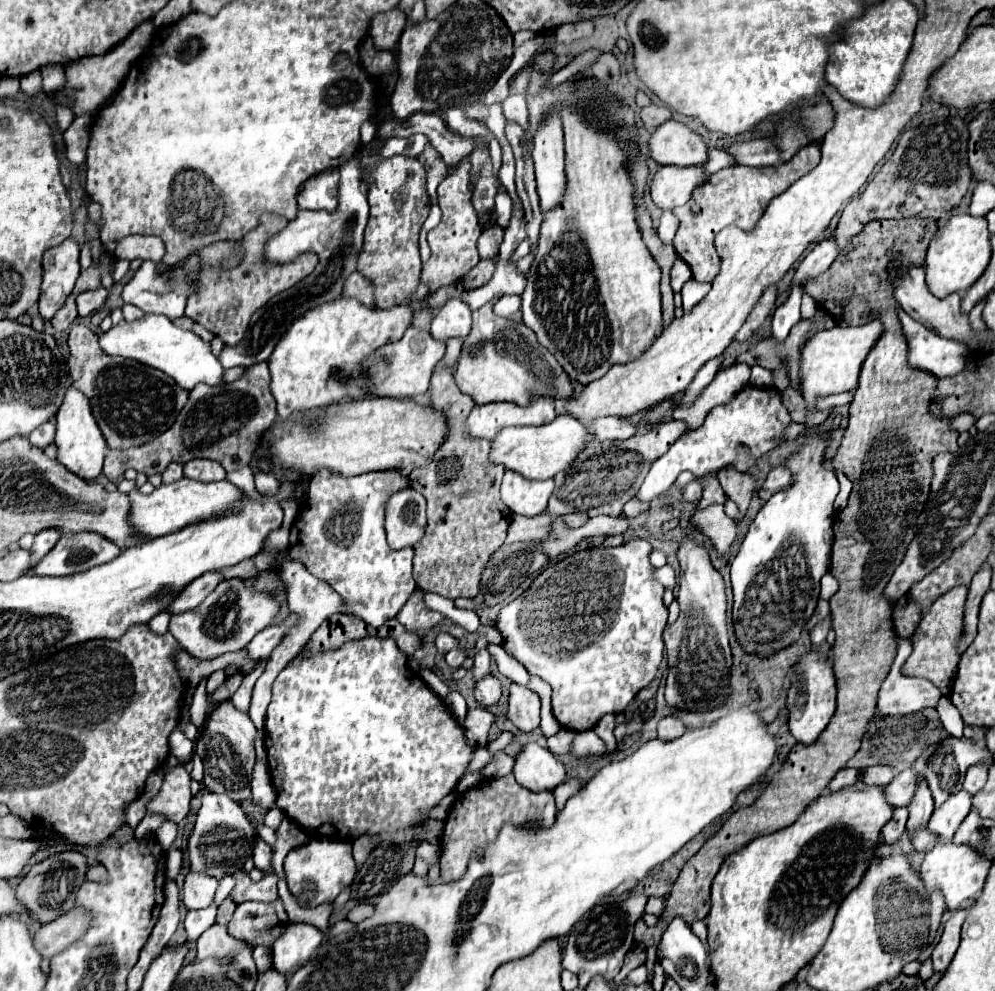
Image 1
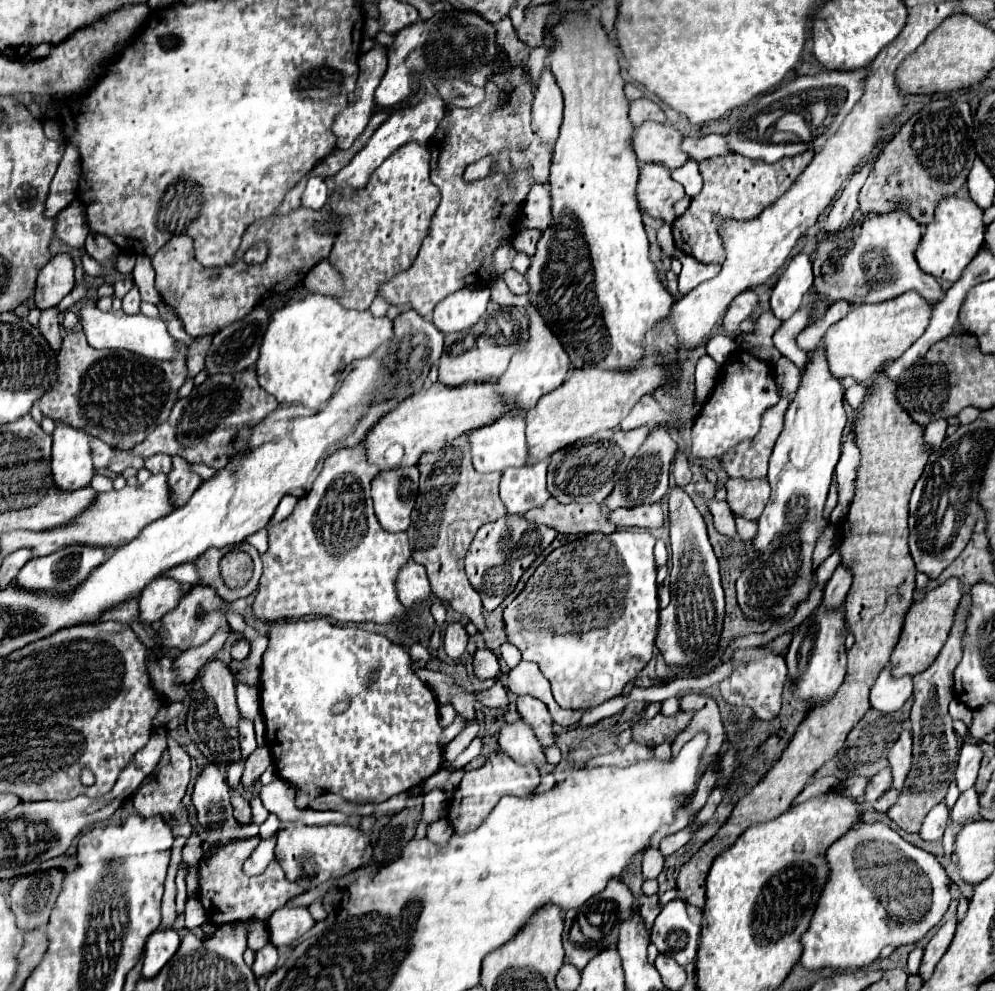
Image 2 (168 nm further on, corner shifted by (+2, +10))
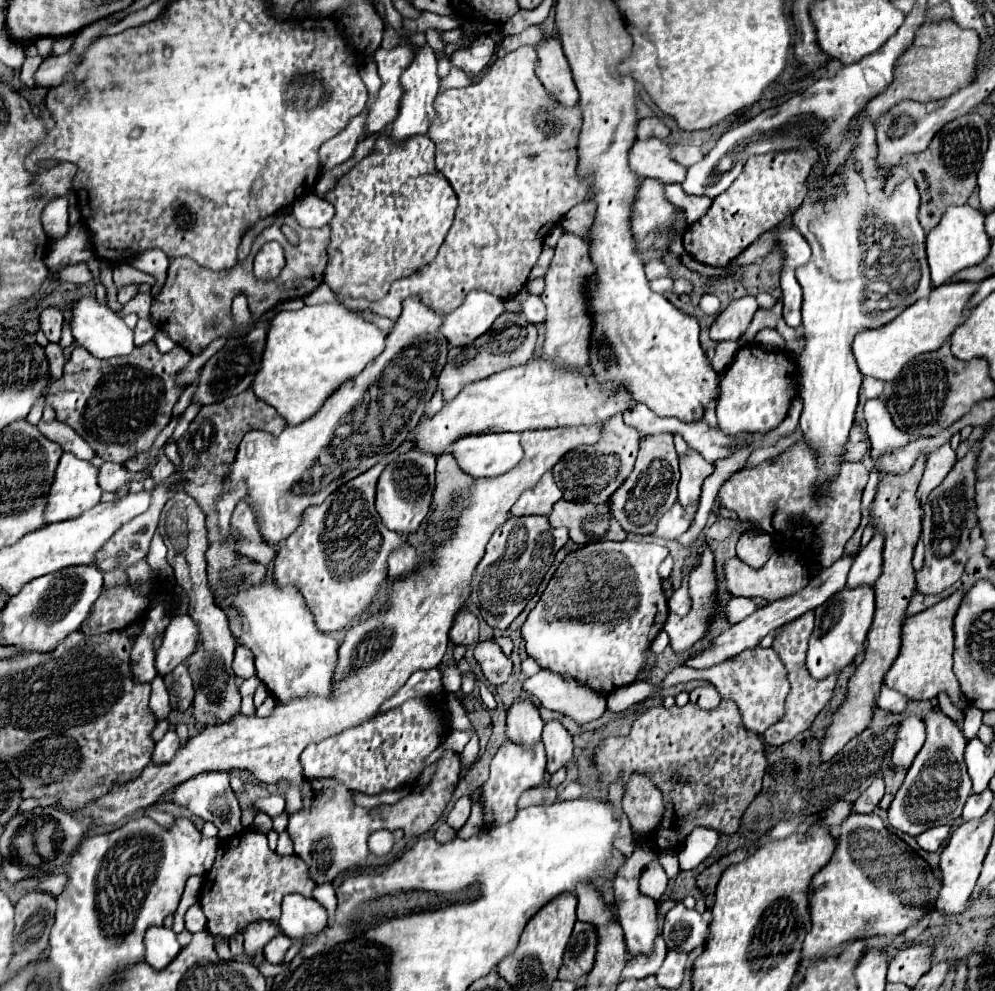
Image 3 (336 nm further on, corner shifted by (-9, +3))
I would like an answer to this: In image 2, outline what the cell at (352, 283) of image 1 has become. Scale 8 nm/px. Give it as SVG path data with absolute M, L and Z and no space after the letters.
M321 261L319 265L315 265L307 273L303 285L315 293L327 293L327 295L333 295L333 293L337 295L343 289L341 287L341 275L329 267L329 261Z

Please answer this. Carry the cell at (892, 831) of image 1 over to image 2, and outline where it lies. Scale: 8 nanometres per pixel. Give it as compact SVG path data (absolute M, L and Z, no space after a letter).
M893 787L887 789L887 791L885 791L877 801L875 801L875 805L873 805L875 811L885 813L885 811L887 811L895 801L897 801L897 797L899 797L899 791L897 791L897 789L893 789Z

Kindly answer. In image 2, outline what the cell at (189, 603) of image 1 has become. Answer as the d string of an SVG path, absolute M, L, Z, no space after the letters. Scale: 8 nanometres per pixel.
M157 577L157 581L151 581L139 597L139 621L141 623L155 623L165 613L173 611L183 597L181 585L173 579Z

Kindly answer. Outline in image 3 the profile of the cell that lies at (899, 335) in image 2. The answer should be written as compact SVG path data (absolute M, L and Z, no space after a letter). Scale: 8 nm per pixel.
M948 282L944 286L934 288L930 298L918 300L912 306L908 306L892 322L880 328L858 332L852 342L852 352L860 374L884 382L894 380L900 374L900 370L910 360L914 360L914 356L942 346L946 338L954 332L954 328L960 326L970 314L970 310L964 312L964 308L968 308L968 296L972 296L972 292L976 292L976 286L972 282Z

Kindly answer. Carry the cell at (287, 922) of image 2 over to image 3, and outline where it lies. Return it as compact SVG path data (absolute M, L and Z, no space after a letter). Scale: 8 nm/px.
M292 894L282 900L282 918L278 926L288 938L302 940L326 928L326 910L314 898Z

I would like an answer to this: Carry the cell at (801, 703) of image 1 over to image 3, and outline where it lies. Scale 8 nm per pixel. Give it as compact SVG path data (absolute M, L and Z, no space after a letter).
M870 586L844 588L836 592L836 596L828 598L822 606L818 606L814 614L816 614L816 624L808 640L806 668L814 680L824 680L832 674L842 672L848 664L852 664L856 654L864 648L864 640L874 618L872 588Z

